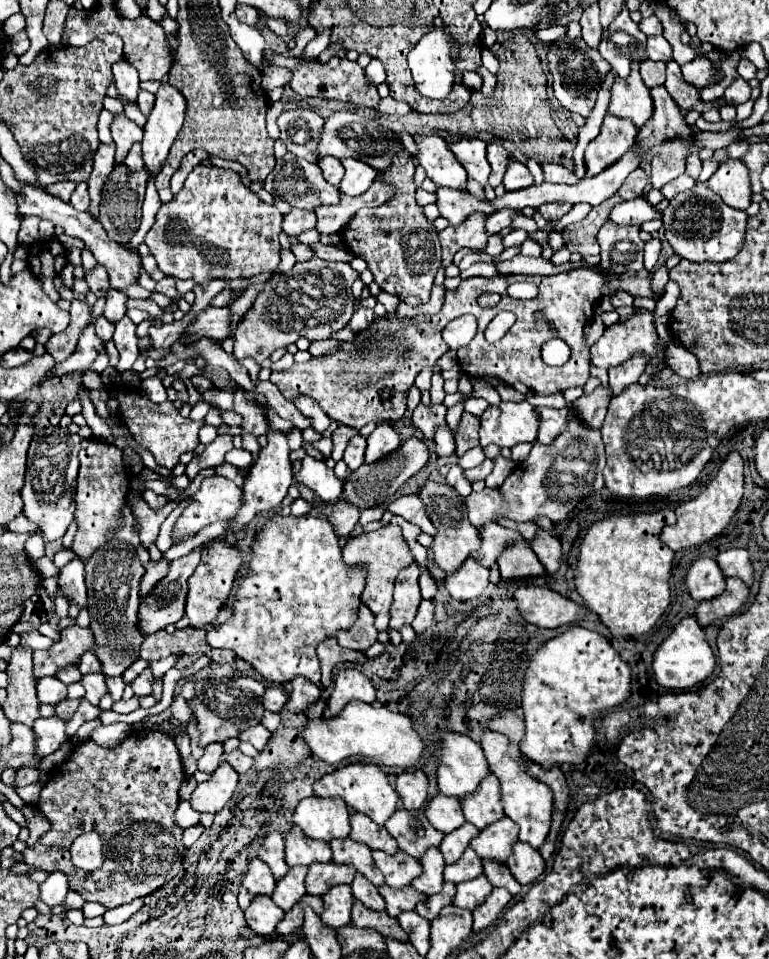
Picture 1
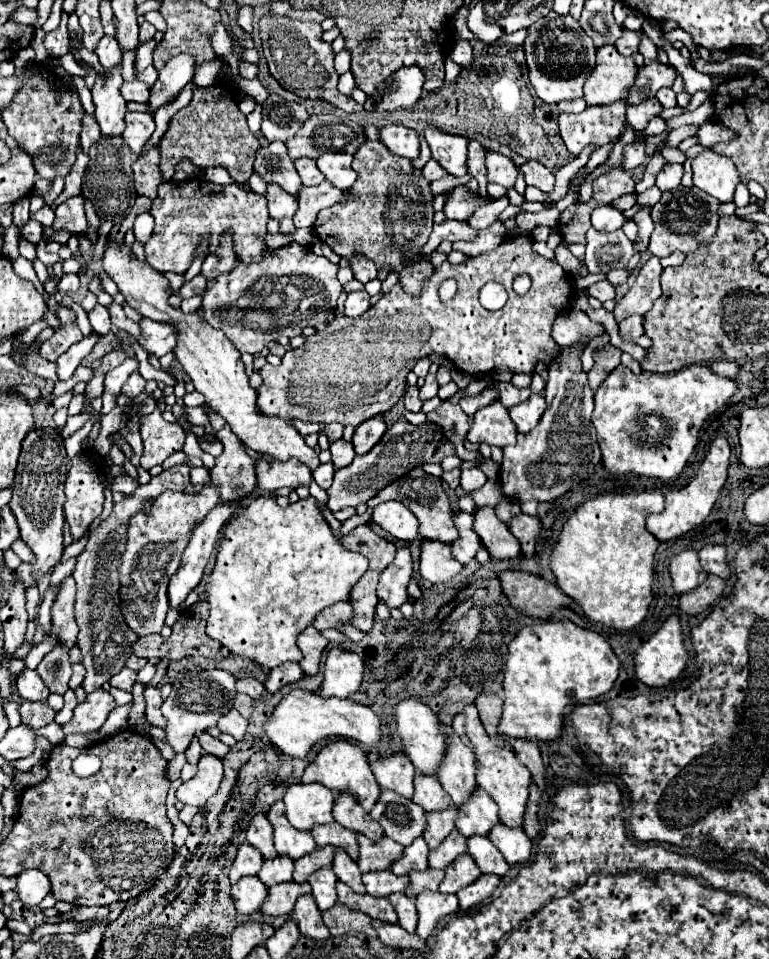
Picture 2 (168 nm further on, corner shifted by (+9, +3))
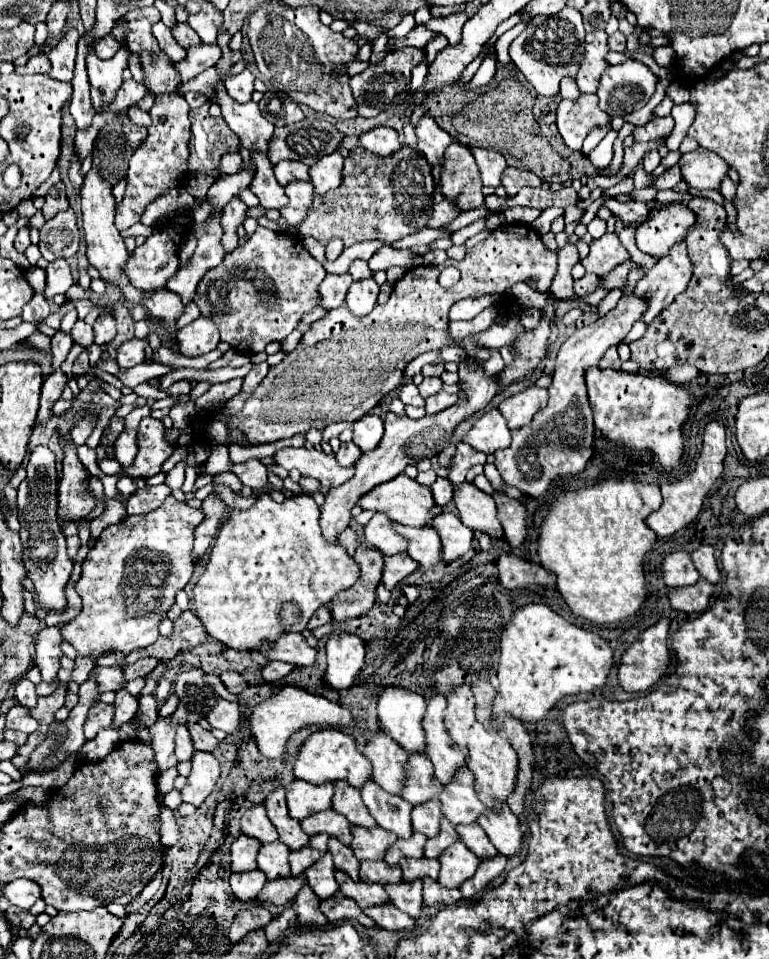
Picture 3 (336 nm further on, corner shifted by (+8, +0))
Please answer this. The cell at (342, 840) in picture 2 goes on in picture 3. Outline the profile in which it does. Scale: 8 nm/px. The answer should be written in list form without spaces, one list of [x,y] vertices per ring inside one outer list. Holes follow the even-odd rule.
[[[333,809],[319,811],[315,815],[309,815],[307,819],[301,819],[301,829],[307,835],[327,833],[327,835],[335,835],[345,845],[351,843],[351,831],[349,831],[347,819],[343,819],[343,815],[335,813]]]

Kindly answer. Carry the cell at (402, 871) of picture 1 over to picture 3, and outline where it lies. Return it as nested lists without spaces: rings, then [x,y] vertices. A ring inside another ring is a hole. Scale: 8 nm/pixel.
[[[351,825],[351,835],[353,835],[351,849],[359,861],[383,859],[387,847],[397,839],[397,835],[391,835],[391,831],[383,831],[383,827],[379,827],[379,825],[375,825],[371,829]]]

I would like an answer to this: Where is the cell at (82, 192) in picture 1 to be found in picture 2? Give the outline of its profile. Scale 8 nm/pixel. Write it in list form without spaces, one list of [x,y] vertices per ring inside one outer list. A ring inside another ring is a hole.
[[[80,194],[68,198],[54,212],[56,212],[54,230],[66,228],[70,234],[84,234],[86,232],[88,222],[86,222],[86,214],[84,214],[84,198]]]

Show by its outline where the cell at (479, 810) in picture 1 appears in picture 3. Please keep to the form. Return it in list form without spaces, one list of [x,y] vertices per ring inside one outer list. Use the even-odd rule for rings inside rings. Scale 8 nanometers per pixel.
[[[437,693],[427,697],[427,711],[423,715],[423,729],[427,733],[427,757],[435,767],[435,775],[441,783],[447,783],[455,769],[465,765],[465,755],[457,743],[453,743],[443,725],[445,695]]]

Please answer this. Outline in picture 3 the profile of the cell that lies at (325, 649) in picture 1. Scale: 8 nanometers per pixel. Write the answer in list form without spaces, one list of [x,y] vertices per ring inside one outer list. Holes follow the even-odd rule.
[[[287,633],[281,635],[271,647],[259,647],[259,653],[267,661],[287,661],[293,665],[313,665],[317,651],[307,645],[307,641],[301,637],[301,633]]]

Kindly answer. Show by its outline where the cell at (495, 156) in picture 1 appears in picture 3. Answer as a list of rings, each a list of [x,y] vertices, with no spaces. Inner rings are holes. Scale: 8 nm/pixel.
[[[451,143],[451,147],[447,147],[439,189],[441,195],[449,199],[459,211],[477,209],[479,205],[483,205],[483,183],[469,147],[461,143]]]

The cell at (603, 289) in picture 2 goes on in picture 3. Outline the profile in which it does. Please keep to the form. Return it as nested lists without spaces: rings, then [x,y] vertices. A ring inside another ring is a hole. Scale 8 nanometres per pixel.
[[[585,273],[581,279],[575,279],[573,291],[575,291],[577,295],[587,295],[587,293],[591,293],[591,291],[597,289],[597,283],[599,283],[599,279],[597,279],[595,275]]]

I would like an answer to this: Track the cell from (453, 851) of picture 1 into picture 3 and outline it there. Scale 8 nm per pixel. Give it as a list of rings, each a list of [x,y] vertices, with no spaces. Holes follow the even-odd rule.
[[[429,799],[427,803],[415,805],[411,811],[413,831],[419,831],[427,837],[435,837],[441,823],[441,803],[439,799]]]

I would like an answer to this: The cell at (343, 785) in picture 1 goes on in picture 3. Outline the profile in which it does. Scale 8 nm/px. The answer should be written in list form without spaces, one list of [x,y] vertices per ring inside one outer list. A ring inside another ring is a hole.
[[[321,729],[309,735],[299,747],[293,773],[297,779],[303,779],[315,785],[325,783],[325,781],[347,781],[353,787],[361,787],[371,777],[371,763],[363,753],[357,751],[357,745],[351,735],[341,733],[337,729]]]

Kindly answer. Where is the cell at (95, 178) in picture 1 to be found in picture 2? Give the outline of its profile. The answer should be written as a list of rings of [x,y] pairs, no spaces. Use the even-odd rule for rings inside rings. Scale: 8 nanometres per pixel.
[[[84,116],[82,120],[82,134],[80,134],[80,142],[82,142],[82,150],[84,154],[88,154],[90,146],[96,144],[100,140],[100,128],[98,128],[98,122],[94,120],[94,116]]]

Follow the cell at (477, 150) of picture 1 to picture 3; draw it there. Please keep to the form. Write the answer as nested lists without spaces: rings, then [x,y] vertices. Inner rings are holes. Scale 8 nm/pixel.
[[[429,115],[421,117],[421,121],[415,125],[415,135],[417,135],[417,147],[419,151],[423,151],[429,165],[441,165],[443,153],[453,141],[451,135],[445,133]]]

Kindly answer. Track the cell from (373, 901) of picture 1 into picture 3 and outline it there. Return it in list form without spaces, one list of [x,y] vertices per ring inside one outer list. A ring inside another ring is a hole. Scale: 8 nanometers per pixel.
[[[329,837],[329,851],[333,855],[335,867],[345,871],[353,881],[359,881],[359,861],[355,859],[351,847],[339,843],[339,839],[335,837]]]

